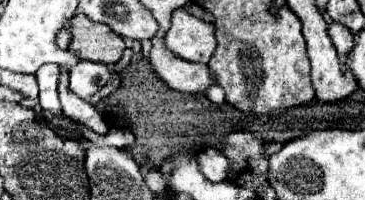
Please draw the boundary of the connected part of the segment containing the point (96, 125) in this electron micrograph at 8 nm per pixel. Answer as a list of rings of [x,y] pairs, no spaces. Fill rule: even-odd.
[[[67,70],[61,72],[59,98],[61,98],[63,114],[65,114],[69,120],[75,120],[75,122],[87,126],[87,128],[93,130],[95,134],[107,134],[107,132],[109,132],[109,126],[105,124],[101,112],[97,112],[89,102],[81,100],[79,96],[75,96],[75,94],[69,90],[69,74],[67,74]]]

